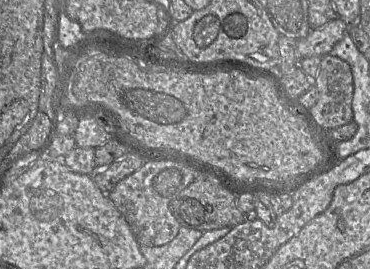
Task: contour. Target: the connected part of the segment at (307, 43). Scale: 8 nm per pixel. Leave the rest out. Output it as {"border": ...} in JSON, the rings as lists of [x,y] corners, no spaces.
{"border":[[[340,17],[333,19],[318,29],[310,30],[309,34],[297,40],[296,59],[319,56],[330,53],[335,44],[348,33],[349,25]]]}

